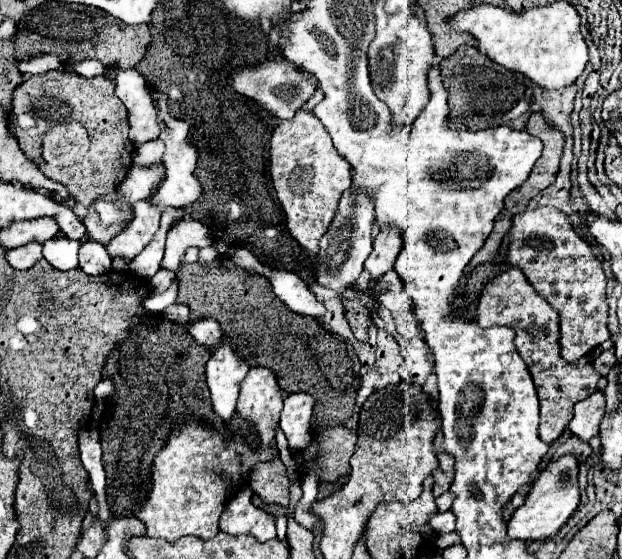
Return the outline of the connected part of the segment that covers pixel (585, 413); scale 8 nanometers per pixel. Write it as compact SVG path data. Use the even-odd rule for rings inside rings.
M596 390L592 396L576 402L574 406L574 418L570 422L572 434L576 434L580 440L588 442L594 434L598 434L600 420L604 416L604 392Z

